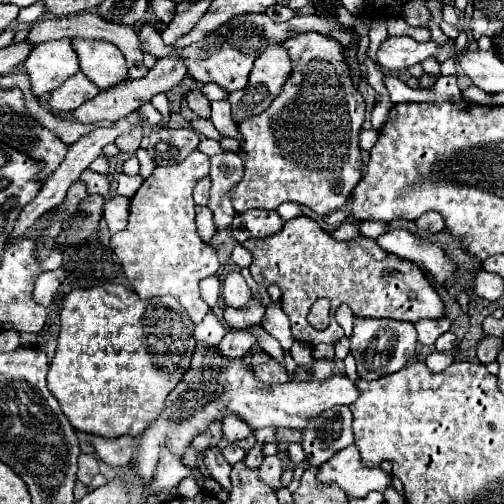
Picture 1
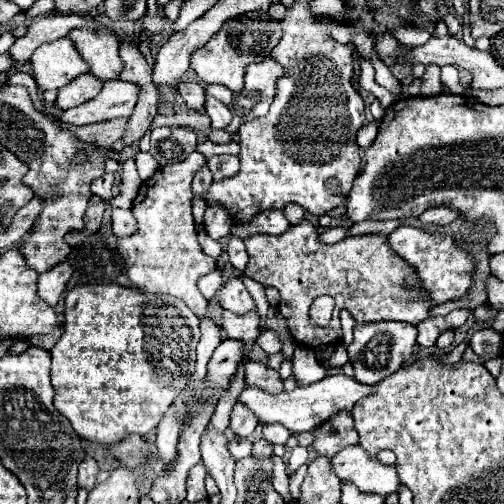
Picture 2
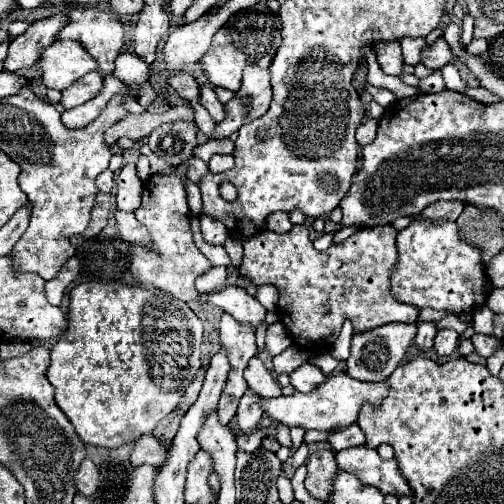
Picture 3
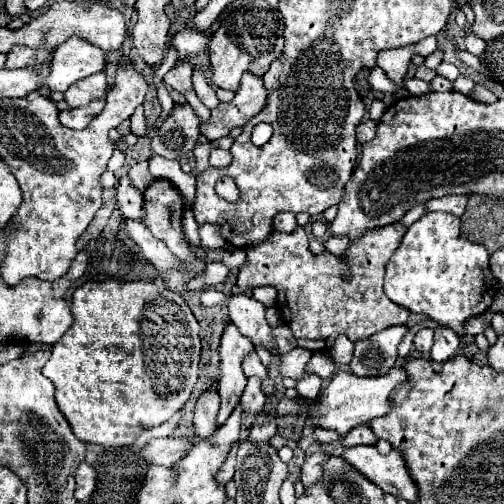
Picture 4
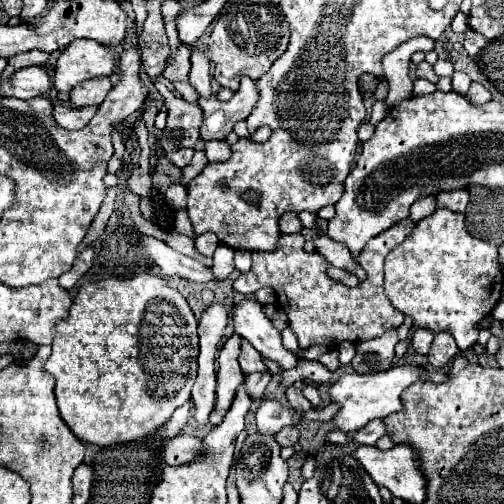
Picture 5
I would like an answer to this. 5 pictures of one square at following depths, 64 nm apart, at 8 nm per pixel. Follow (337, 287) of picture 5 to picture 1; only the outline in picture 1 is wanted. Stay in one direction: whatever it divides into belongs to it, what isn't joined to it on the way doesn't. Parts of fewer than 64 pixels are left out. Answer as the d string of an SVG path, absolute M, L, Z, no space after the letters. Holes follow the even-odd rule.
M308 216L286 220L280 232L256 240L250 238L242 246L254 254L254 262L250 266L254 280L262 288L268 288L270 284L278 284L282 288L280 304L290 316L292 336L308 346L336 342L342 338L342 330L336 326L334 316L330 316L330 326L326 330L316 330L308 324L306 316L318 298L330 300L330 314L334 314L344 302L356 316L394 318L412 324L422 318L446 316L444 300L414 262L384 252L372 238L356 238L346 242L336 240Z

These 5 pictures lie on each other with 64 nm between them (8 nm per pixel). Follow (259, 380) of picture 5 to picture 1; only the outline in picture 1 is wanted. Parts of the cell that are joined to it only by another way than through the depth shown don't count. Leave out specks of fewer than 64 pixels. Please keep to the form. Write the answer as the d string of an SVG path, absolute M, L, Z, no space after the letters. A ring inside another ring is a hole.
M228 416L228 420L224 420L222 424L222 440L228 444L248 438L250 432L252 430L248 428L248 424L244 424L244 420L236 420L236 416Z

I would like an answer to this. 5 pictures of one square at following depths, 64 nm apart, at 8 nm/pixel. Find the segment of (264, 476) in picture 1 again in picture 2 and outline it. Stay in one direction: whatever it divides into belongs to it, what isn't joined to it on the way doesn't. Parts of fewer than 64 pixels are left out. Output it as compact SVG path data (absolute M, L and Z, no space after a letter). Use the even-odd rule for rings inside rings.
M272 456L272 474L270 474L270 482L272 486L284 496L284 498L290 498L290 490L288 490L288 474L286 474L286 464L282 458L278 456Z

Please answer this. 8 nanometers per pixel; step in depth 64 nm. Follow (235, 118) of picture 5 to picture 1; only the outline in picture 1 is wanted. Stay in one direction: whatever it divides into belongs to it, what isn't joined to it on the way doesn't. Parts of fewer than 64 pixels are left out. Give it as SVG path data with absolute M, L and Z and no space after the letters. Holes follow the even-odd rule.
M270 42L266 46L266 50L260 54L260 58L256 58L254 68L252 68L250 78L248 78L248 86L244 90L232 92L228 96L228 102L232 104L232 118L236 118L236 122L238 122L244 116L254 116L254 114L264 112L272 104L272 100L282 92L282 86L286 84L290 72L292 72L292 60L290 60L288 50L284 48L284 44L282 42Z

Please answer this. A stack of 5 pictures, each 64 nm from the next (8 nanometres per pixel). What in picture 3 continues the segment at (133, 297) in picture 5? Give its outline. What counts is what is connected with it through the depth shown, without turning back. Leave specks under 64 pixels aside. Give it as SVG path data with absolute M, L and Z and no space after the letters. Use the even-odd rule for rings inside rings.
M84 282L72 288L70 292L70 306L68 306L68 328L60 336L60 340L52 346L52 360L50 368L46 372L50 384L56 388L56 404L58 408L68 416L68 420L74 424L76 434L80 436L82 442L92 444L92 446L102 446L102 448L120 448L122 444L128 444L136 440L142 434L150 434L178 404L180 396L184 394L186 386L194 378L196 370L200 368L200 346L202 346L202 322L198 316L190 310L190 306L174 296L168 296L168 292L160 292L156 288L140 288L140 286L128 286L122 282Z

